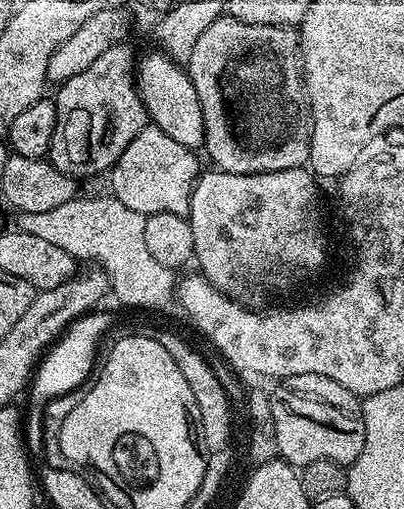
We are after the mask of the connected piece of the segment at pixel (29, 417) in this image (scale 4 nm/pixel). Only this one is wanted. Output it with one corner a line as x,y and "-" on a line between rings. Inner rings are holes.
91,313
81,315
75,319
56,342
43,354
28,387
30,395
30,408
24,411
24,438
26,450
30,453
41,452
42,446
42,409
47,403
51,403
56,397
60,397
69,391
75,391
77,387
83,386
91,378
96,367
94,354
98,351
98,342
102,334
110,327
110,319
106,315
-
90,370
91,375
90,375
-
90,375
90,376
89,376

